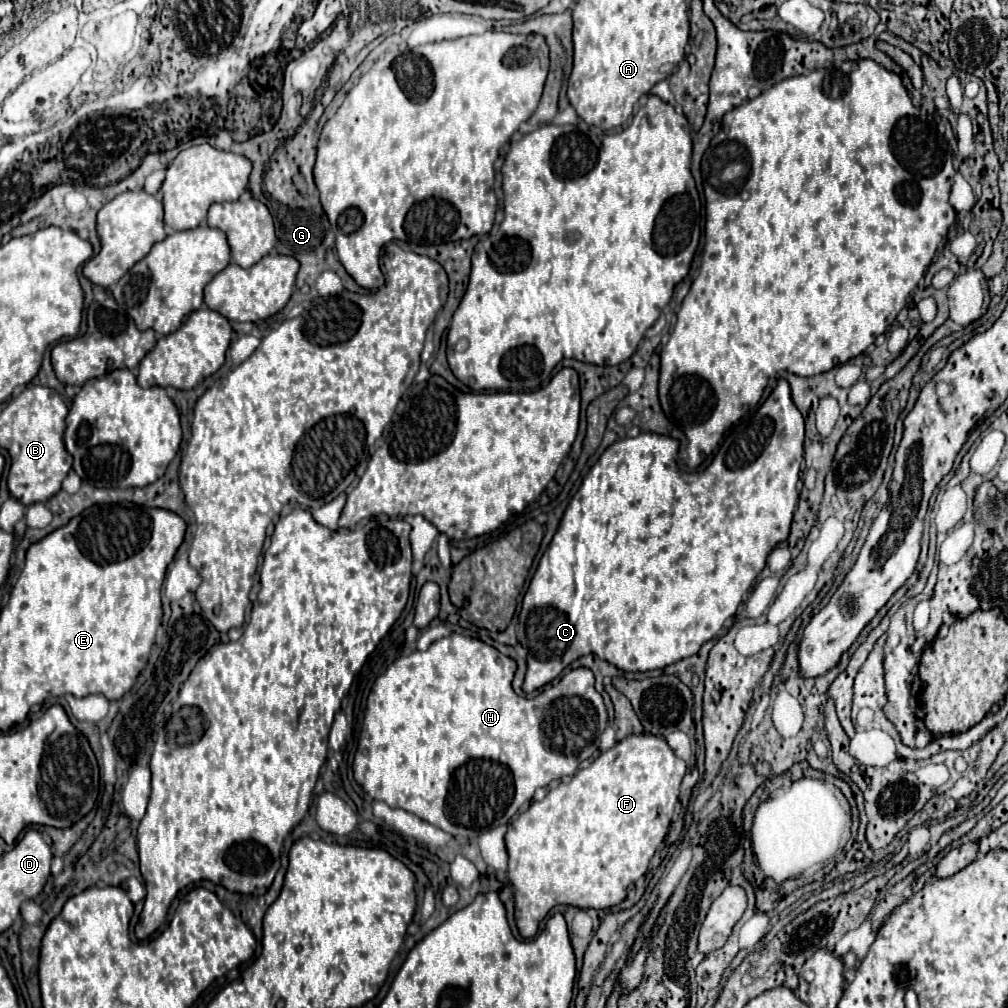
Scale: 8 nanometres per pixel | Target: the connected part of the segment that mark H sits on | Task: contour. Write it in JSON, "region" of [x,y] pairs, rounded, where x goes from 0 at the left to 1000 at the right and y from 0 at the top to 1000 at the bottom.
{"region":[[[446,629],[442,633],[433,635],[431,639],[427,639],[427,643],[423,647],[409,647],[407,651],[397,651],[379,671],[375,671],[375,675],[371,677],[367,688],[365,688],[365,696],[363,696],[363,710],[361,710],[361,718],[359,718],[359,726],[355,734],[355,744],[351,750],[351,772],[353,776],[371,792],[371,794],[379,794],[389,802],[401,802],[413,810],[417,810],[419,813],[438,821],[440,825],[448,827],[448,829],[460,829],[460,831],[472,831],[478,825],[484,825],[492,819],[504,817],[504,813],[512,808],[512,804],[522,796],[528,794],[532,782],[536,780],[544,780],[548,774],[554,774],[556,770],[567,770],[575,756],[583,754],[595,740],[595,728],[601,724],[603,720],[603,708],[601,708],[601,700],[597,690],[593,688],[593,685],[589,683],[589,669],[585,663],[569,663],[563,669],[560,669],[552,679],[542,681],[534,690],[530,692],[518,692],[508,685],[508,671],[512,665],[512,657],[500,649],[496,649],[490,641],[474,635],[474,633],[464,633],[464,631],[456,631],[456,629]]]}

